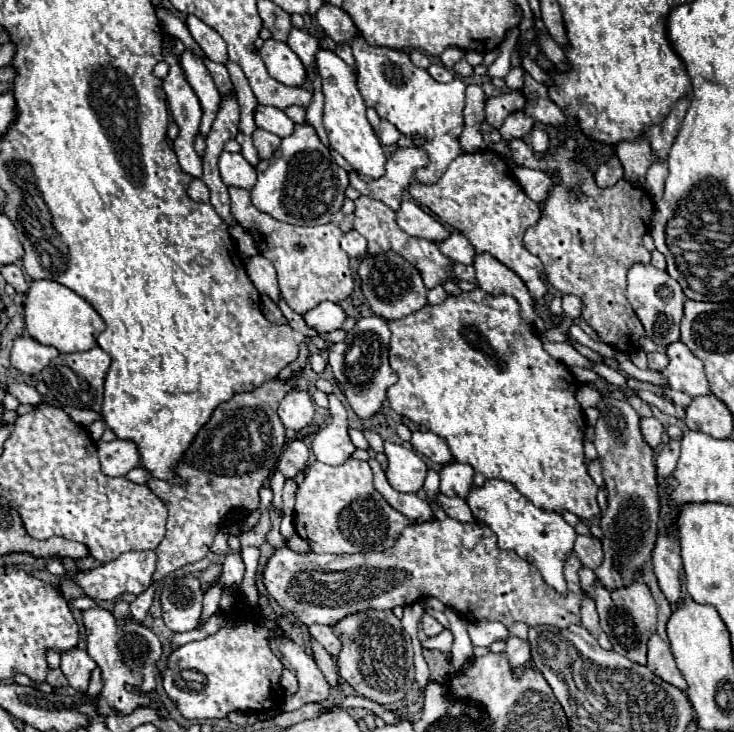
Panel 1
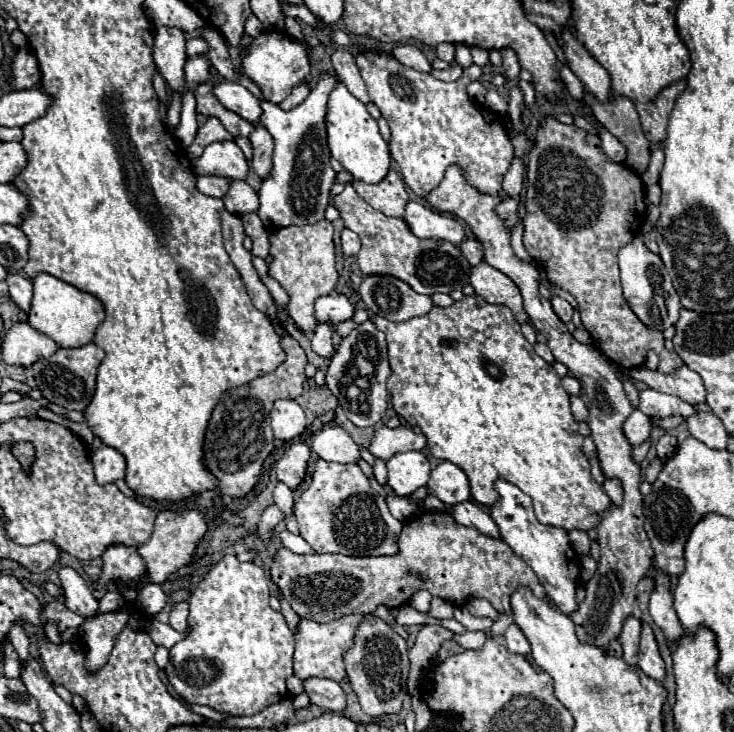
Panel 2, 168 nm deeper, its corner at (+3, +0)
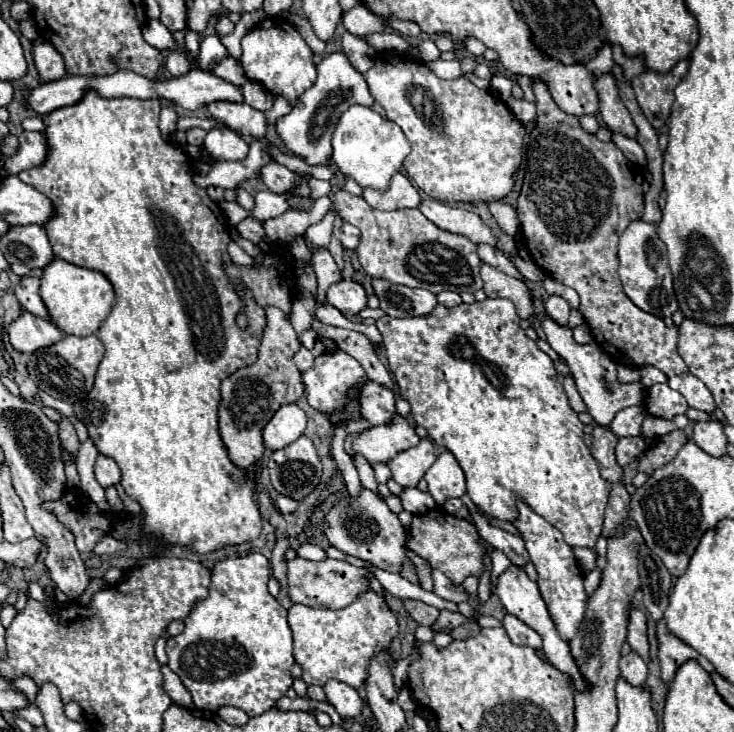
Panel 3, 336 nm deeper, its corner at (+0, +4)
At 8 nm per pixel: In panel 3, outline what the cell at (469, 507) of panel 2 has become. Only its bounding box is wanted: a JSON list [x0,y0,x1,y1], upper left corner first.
[471,514,529,566]

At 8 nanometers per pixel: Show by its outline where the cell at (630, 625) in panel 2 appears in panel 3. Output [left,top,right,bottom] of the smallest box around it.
[619,652,647,686]

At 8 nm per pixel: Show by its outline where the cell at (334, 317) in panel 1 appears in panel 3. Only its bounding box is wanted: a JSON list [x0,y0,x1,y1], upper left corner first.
[327,280,367,318]

